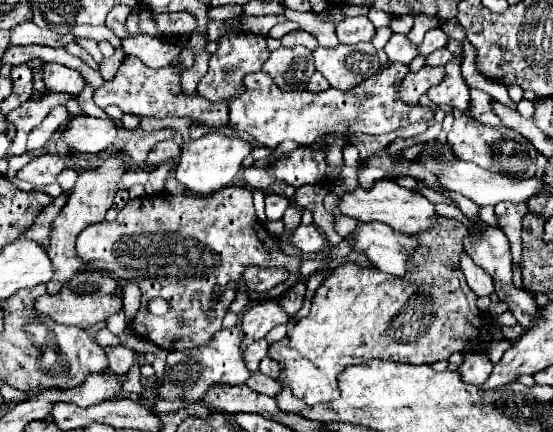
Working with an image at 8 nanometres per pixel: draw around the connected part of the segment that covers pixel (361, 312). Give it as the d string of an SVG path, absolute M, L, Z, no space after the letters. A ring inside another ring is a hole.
M453 203L437 205L439 223L427 231L427 235L415 235L423 245L429 247L425 255L415 259L415 271L407 277L393 277L381 273L379 269L361 269L357 265L343 265L327 277L313 295L313 305L307 317L299 319L297 325L287 333L285 339L269 345L267 355L281 365L281 373L277 383L281 387L289 387L295 397L303 399L307 405L317 405L325 401L333 401L339 397L337 375L345 371L349 365L361 365L369 359L385 359L385 361L405 361L407 353L411 353L411 363L427 363L449 359L455 351L465 355L461 363L461 377L467 383L483 385L491 375L491 361L483 355L473 355L479 343L489 339L489 329L479 319L477 295L469 289L463 273L457 273L447 259L455 259L459 263L459 253L463 251L463 235L467 235L467 227L463 225L465 215Z

